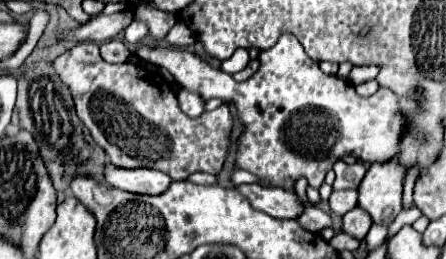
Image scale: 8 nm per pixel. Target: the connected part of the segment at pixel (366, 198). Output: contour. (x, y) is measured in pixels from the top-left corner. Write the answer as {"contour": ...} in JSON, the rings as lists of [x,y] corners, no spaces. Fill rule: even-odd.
{"contour":[[[395,160],[373,164],[361,180],[357,192],[357,206],[365,210],[373,224],[389,226],[401,212],[405,170]]]}

